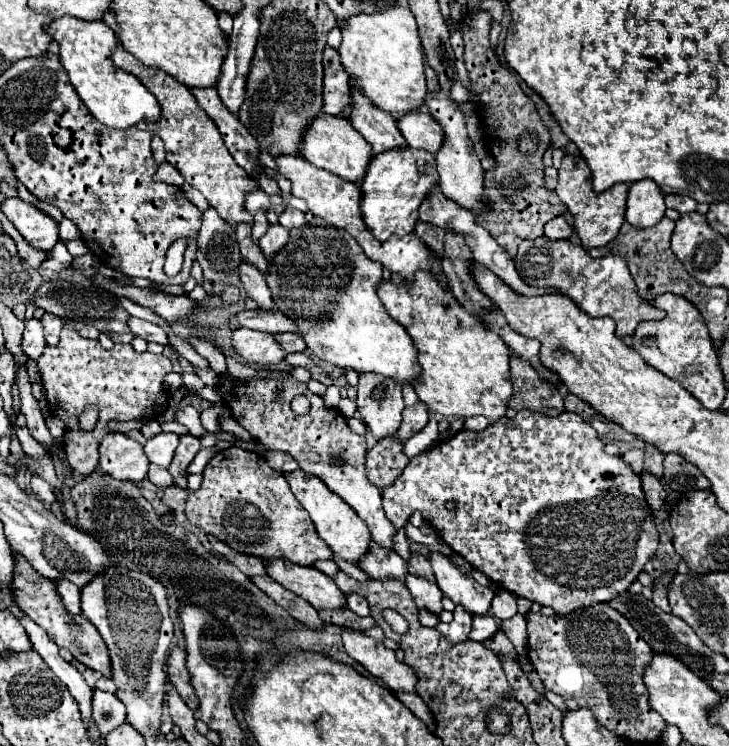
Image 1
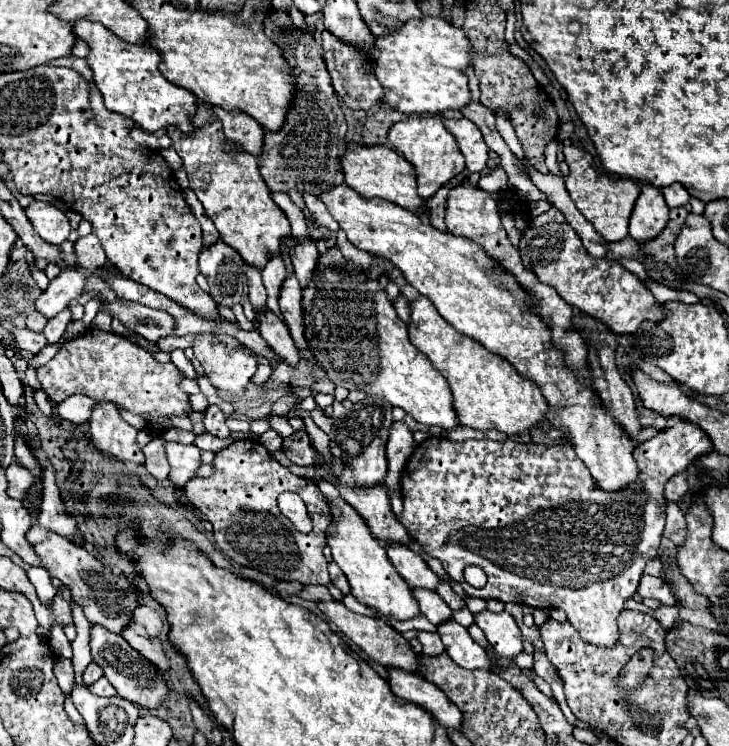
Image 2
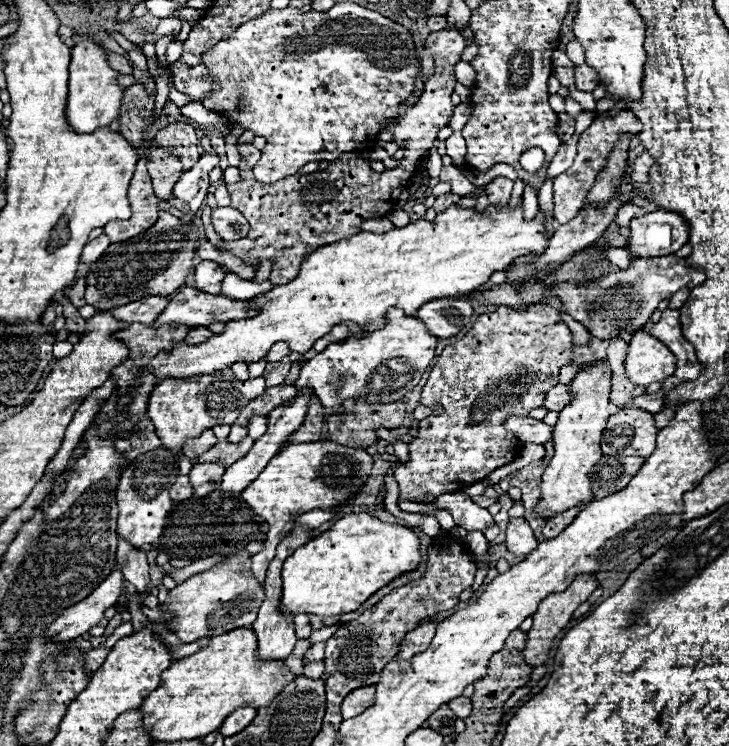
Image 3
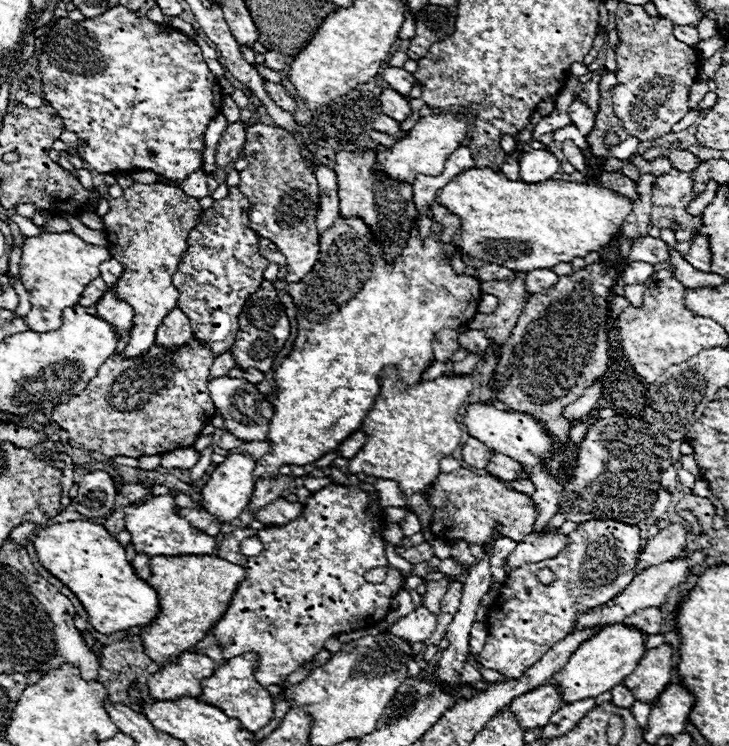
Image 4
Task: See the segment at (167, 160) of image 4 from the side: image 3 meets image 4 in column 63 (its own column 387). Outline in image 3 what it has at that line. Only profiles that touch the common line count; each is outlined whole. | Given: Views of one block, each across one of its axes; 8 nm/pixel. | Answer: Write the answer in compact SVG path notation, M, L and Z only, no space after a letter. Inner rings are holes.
M338 2L328 12L314 12L314 10L300 12L300 8L292 8L292 6L282 8L282 10L268 8L264 14L244 22L228 38L220 40L218 44L214 44L214 48L204 52L202 54L202 62L204 62L206 70L210 72L208 76L210 76L210 82L212 82L212 92L200 100L202 106L206 110L210 110L210 112L226 116L228 122L242 124L244 130L252 130L256 136L266 138L266 146L262 150L262 156L260 156L260 160L254 166L254 176L262 184L274 184L274 182L278 182L278 180L282 180L282 178L286 178L290 174L296 174L304 164L314 162L314 160L332 162L344 152L354 152L354 150L366 152L366 150L372 150L372 146L378 140L378 134L386 126L386 120L390 120L390 118L394 120L400 114L398 106L404 104L404 100L414 92L414 80L416 80L418 70L420 70L418 54L414 50L414 42L412 42L410 32L404 26L392 22L390 18L384 18L382 14L372 12L368 8L362 8L360 4L354 4L354 2Z

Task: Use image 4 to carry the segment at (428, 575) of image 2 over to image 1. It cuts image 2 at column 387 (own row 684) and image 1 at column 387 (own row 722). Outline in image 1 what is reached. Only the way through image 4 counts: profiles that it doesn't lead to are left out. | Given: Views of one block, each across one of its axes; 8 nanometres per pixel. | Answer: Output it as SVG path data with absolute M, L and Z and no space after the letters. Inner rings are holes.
M254 376L250 380L220 380L218 390L224 398L224 406L232 410L234 420L250 432L250 436L260 442L266 450L282 450L300 464L300 468L312 476L318 476L332 492L336 492L346 504L350 504L356 514L366 522L372 538L386 546L392 548L392 538L396 534L396 528L390 524L390 520L384 516L382 508L382 496L380 490L370 484L366 478L366 438L354 434L346 418L340 410L326 408L322 396L316 396L308 390L306 384L296 382L294 378L284 378L284 400L276 402L274 392L276 392L276 380L274 378L260 378ZM294 396L306 396L310 400L310 410L308 414L300 416L290 408L290 402Z

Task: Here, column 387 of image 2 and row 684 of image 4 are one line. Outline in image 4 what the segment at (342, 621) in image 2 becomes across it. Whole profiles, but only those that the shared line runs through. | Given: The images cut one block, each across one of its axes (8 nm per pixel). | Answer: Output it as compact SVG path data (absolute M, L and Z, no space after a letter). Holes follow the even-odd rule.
M662 644L658 648L646 650L644 660L640 660L636 672L624 680L624 686L632 692L634 700L654 702L670 682L672 668L672 648Z

